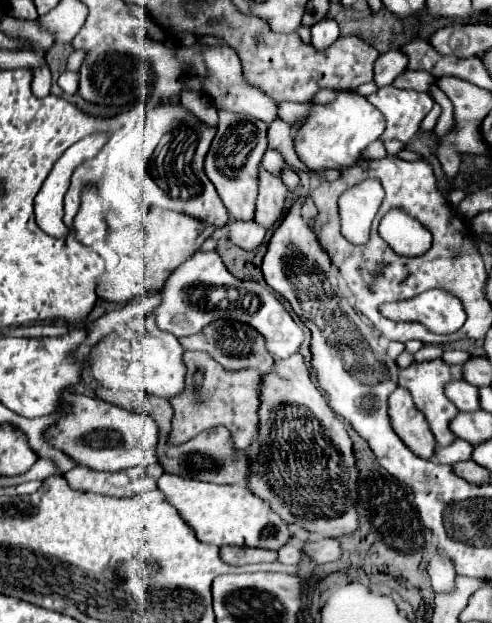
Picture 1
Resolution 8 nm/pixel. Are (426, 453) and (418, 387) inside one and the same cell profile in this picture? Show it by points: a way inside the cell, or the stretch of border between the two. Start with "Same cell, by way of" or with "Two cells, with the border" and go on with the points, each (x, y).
Two cells, with the border (399, 386), (403, 386), (410, 392), (416, 408), (426, 417), (430, 430), (436, 439), (437, 447)

